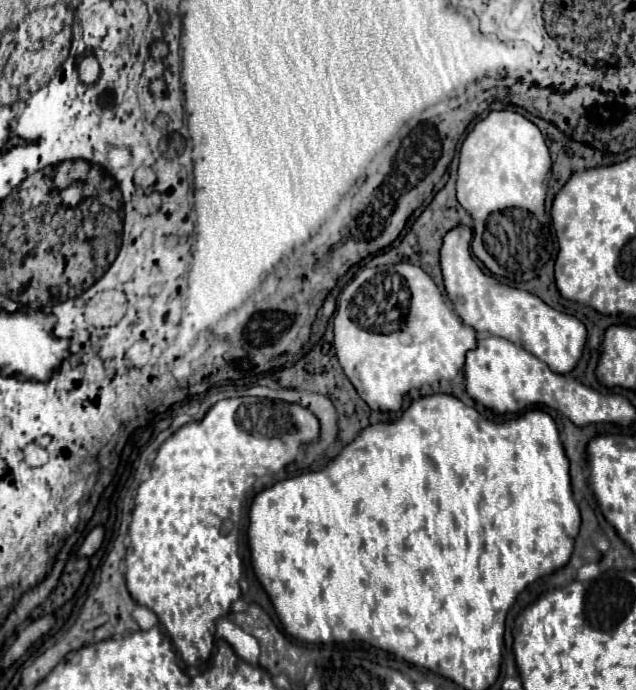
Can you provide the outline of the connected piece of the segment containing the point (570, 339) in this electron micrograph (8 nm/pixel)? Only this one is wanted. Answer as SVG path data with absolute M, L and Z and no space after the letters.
M459 223L443 235L443 243L439 249L439 265L445 293L457 309L459 317L475 331L521 343L521 347L533 351L537 359L545 359L545 363L549 363L553 371L569 373L581 359L585 347L585 325L577 317L549 307L537 295L509 287L497 281L493 275L485 273L473 259L471 239L471 229Z

